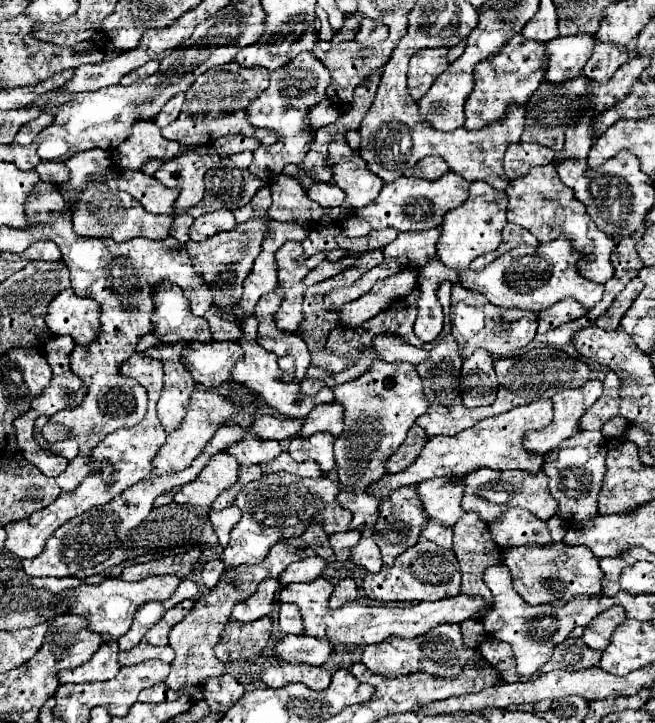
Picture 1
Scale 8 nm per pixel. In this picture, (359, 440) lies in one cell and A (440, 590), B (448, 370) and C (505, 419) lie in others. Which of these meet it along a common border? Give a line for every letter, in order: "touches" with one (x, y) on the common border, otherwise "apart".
A: touches (375, 572)
B: touches (424, 392)
C: touches (368, 485)

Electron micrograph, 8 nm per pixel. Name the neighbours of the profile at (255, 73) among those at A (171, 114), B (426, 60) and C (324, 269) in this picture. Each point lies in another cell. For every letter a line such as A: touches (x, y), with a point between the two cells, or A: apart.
A: touches (184, 101)
B: apart
C: apart

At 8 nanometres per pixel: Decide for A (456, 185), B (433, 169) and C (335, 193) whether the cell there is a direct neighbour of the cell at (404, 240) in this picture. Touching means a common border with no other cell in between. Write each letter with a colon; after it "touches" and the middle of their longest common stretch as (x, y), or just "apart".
A: touches (419, 230)
B: apart
C: apart

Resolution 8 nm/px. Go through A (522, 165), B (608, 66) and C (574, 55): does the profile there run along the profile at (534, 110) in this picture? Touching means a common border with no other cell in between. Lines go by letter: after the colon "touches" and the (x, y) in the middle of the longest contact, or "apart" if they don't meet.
A: touches (540, 143)
B: touches (588, 77)
C: touches (563, 80)

